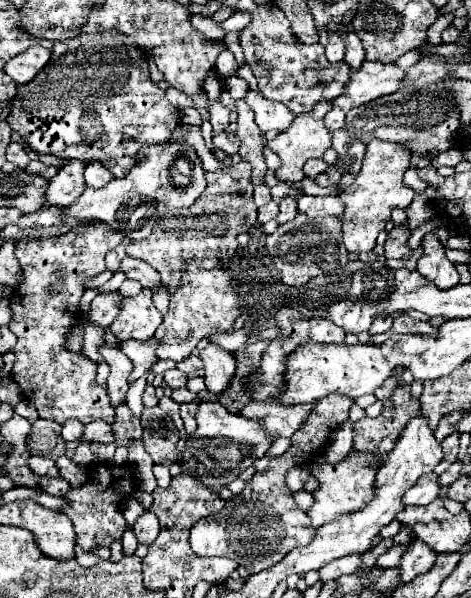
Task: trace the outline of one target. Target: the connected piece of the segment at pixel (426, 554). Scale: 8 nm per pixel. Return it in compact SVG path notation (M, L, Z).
M414 540L404 552L404 568L400 566L402 582L410 582L412 578L428 572L428 568L432 568L432 564L436 562L436 556L438 554L432 552L428 544L424 544L422 540Z

